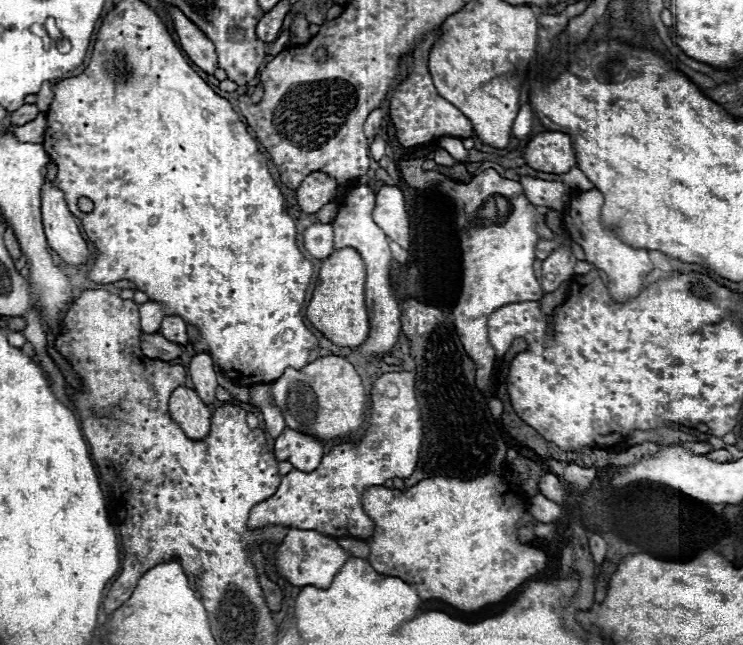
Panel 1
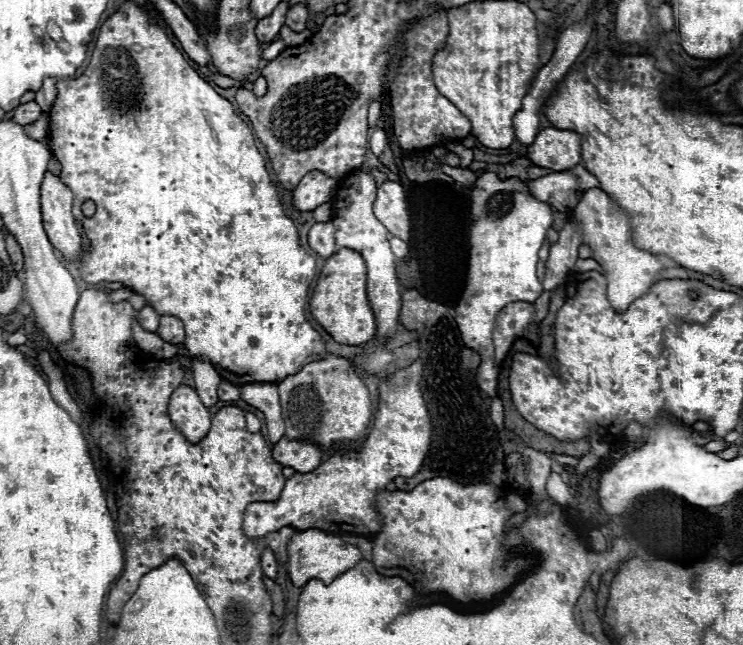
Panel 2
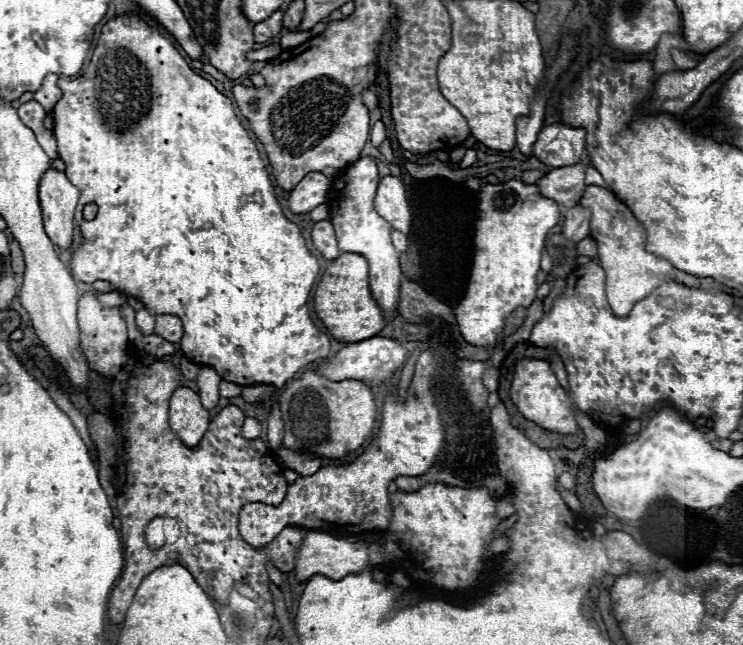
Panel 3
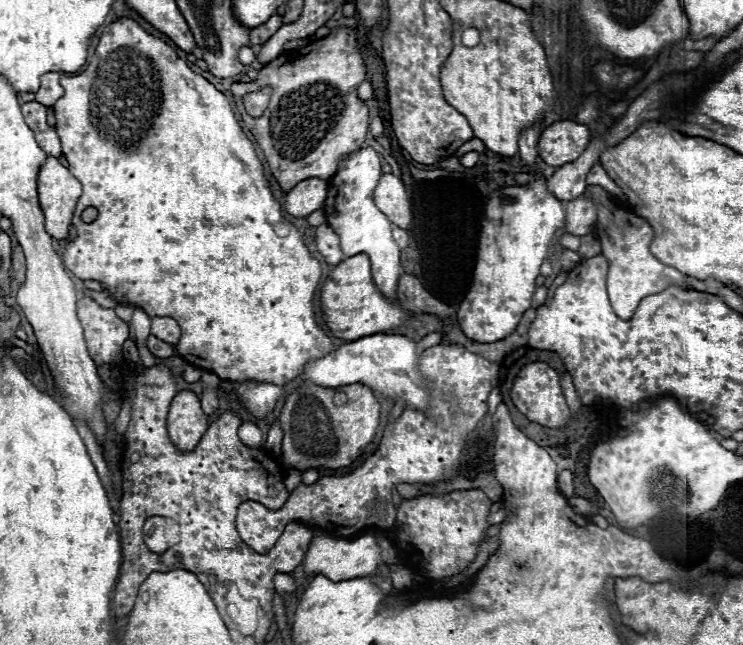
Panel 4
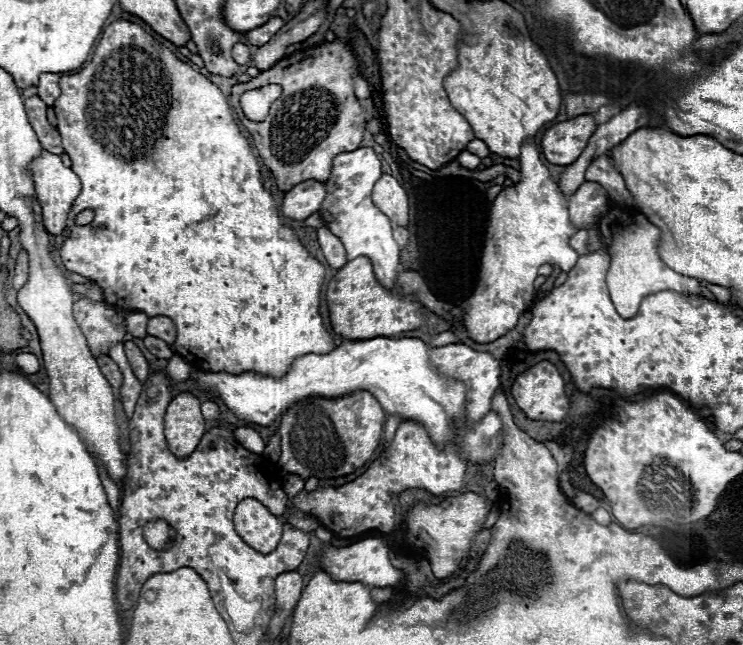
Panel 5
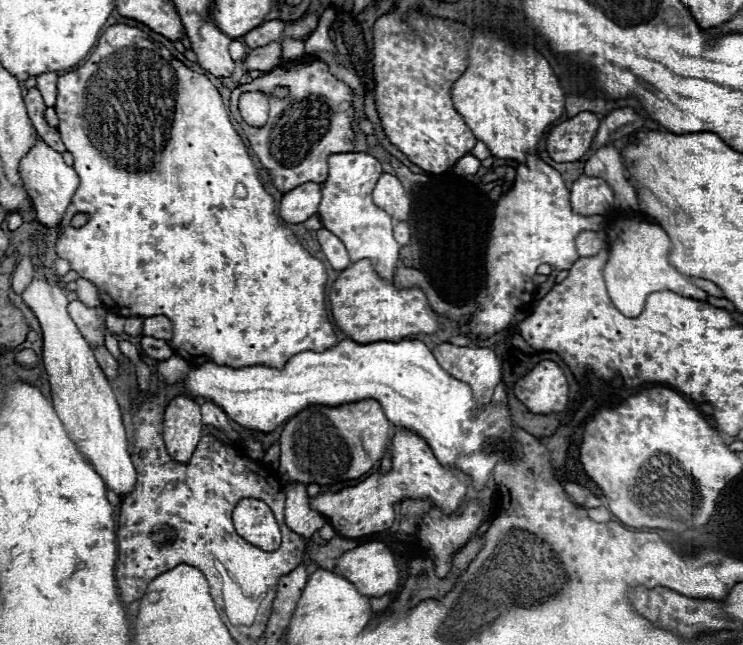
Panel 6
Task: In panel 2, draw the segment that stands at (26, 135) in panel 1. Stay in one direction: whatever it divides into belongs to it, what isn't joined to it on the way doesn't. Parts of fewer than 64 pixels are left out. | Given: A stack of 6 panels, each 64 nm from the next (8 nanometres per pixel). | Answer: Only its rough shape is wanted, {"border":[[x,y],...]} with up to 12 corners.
{"border":[[42,114],[36,122],[24,126],[32,140],[46,138],[48,114]]}

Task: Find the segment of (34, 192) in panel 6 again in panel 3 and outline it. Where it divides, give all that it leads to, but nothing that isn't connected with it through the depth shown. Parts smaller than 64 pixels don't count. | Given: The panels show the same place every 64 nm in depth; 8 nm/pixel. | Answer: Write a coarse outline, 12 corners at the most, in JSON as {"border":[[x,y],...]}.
{"border":[[64,172],[40,180],[44,228],[62,250],[74,246],[78,188]]}

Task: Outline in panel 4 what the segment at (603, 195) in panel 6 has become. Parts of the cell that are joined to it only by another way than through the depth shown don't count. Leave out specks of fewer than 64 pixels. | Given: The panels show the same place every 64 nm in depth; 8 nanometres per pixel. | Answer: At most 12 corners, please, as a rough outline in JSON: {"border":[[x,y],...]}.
{"border":[[580,196],[564,204],[566,232],[586,236],[596,222],[596,206]]}

